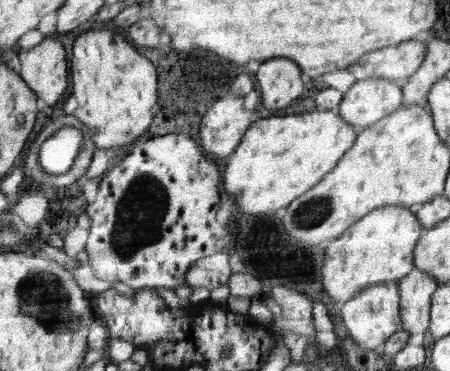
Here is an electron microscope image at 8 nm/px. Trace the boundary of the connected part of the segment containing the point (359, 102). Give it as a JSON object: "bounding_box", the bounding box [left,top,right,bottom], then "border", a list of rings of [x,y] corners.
{"bounding_box":[338,78,402,131],"border":[[[368,78],[354,81],[341,97],[338,114],[358,131],[382,120],[401,106],[402,90],[393,80]]]}

